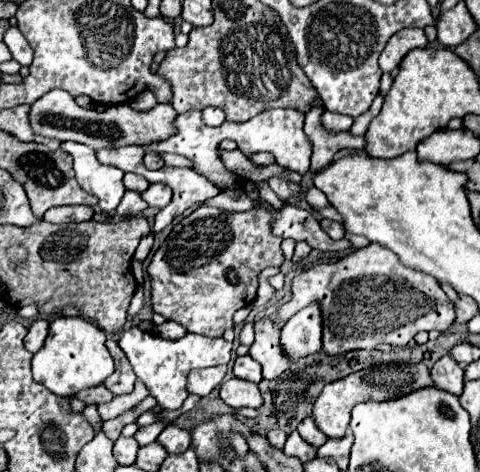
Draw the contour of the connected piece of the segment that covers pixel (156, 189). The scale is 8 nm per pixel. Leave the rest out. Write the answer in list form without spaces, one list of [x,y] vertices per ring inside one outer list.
[[[151,184],[141,196],[143,196],[143,200],[145,200],[149,206],[163,208],[163,206],[167,206],[169,200],[171,200],[171,188],[165,186],[165,184]]]

